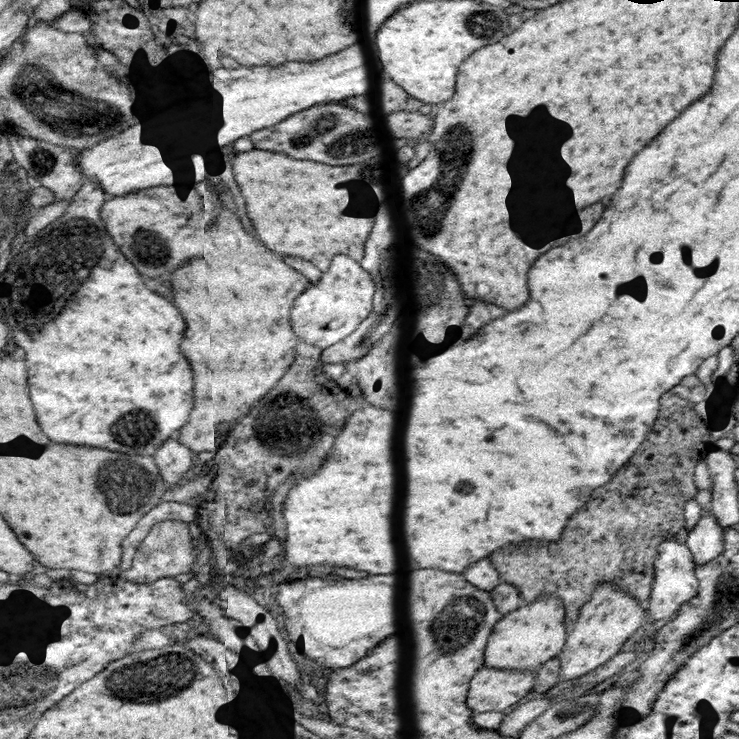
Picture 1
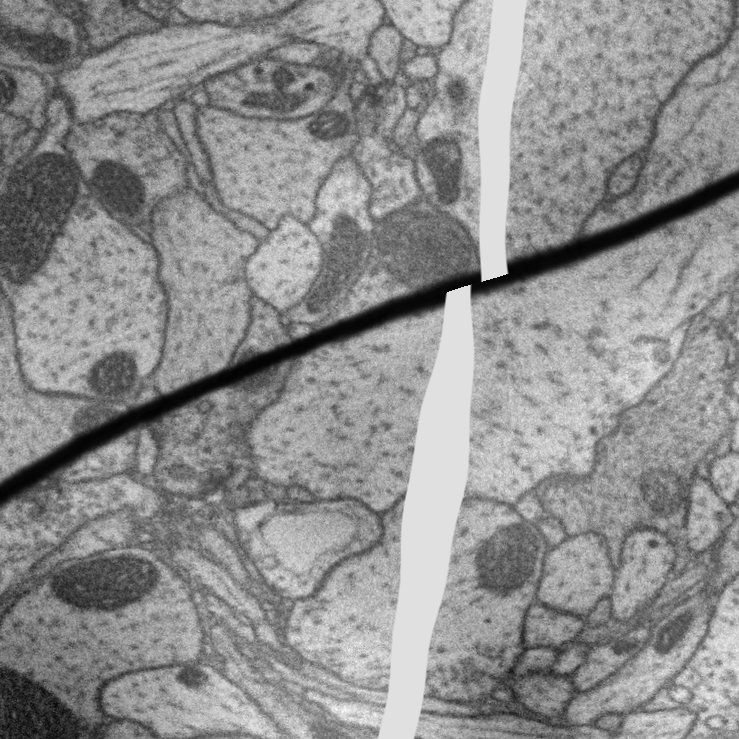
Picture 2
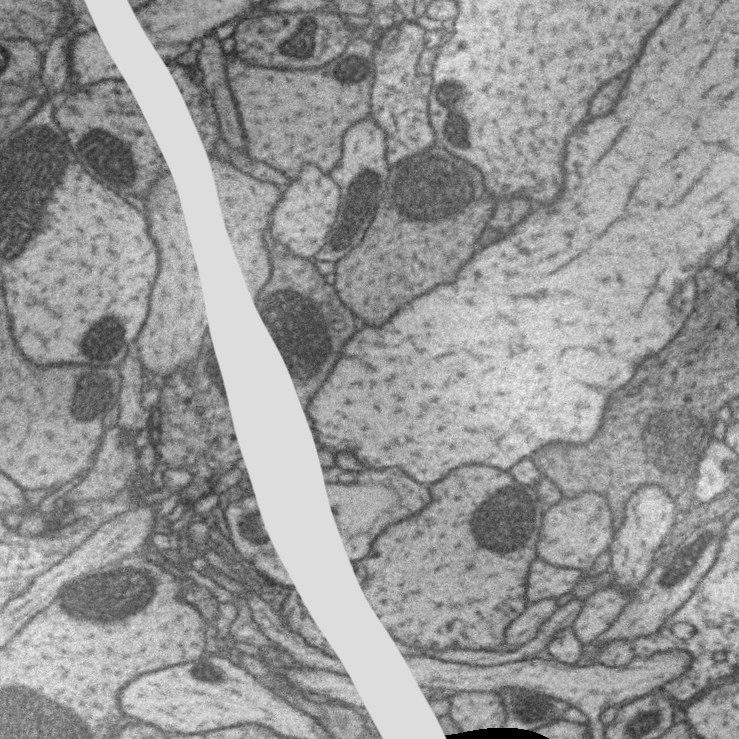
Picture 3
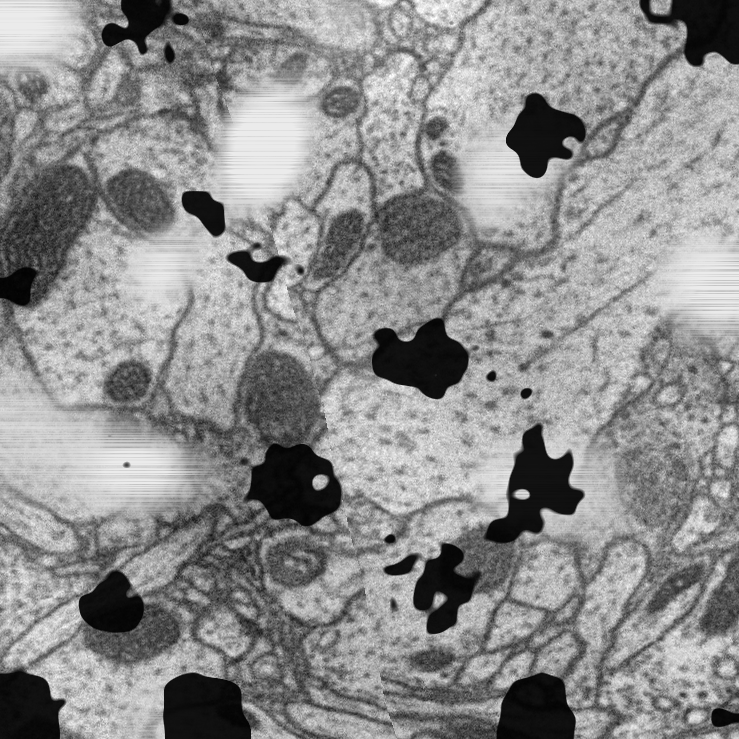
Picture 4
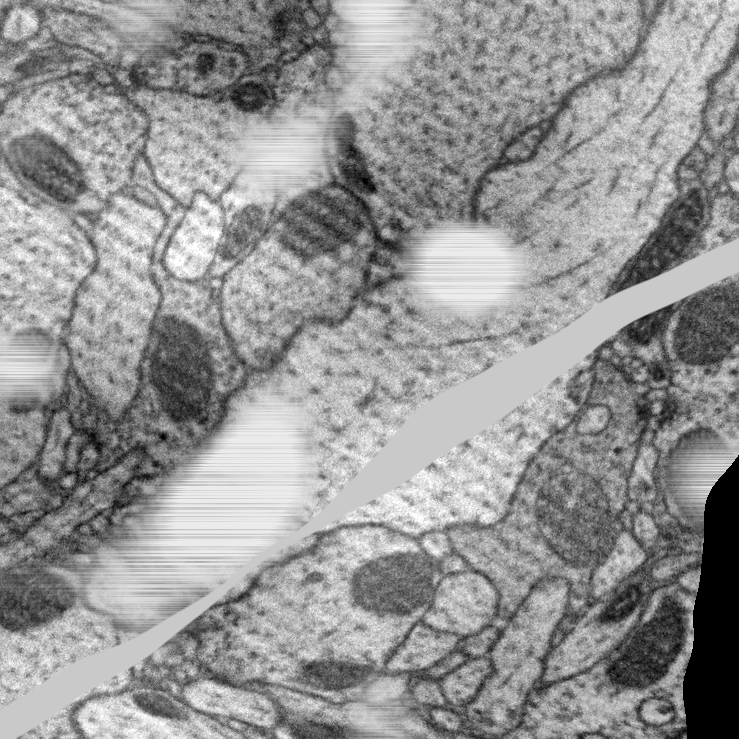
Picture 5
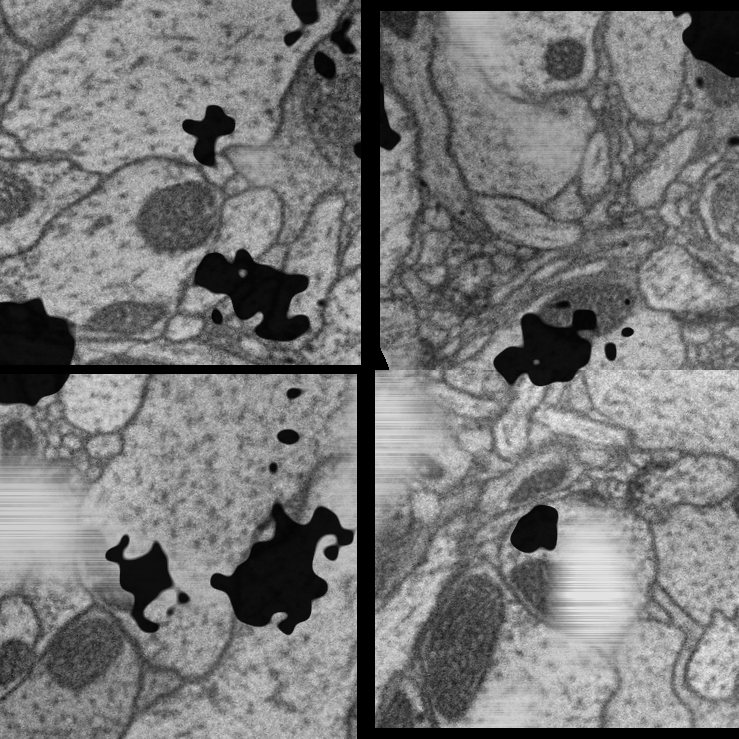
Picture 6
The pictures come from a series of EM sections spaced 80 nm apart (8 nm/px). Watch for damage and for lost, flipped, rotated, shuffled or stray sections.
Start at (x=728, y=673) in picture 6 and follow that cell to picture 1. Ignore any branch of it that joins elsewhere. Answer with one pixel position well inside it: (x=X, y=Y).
(x=332, y=310)

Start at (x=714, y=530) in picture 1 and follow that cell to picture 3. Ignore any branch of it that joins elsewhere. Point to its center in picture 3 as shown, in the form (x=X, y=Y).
(x=738, y=434)

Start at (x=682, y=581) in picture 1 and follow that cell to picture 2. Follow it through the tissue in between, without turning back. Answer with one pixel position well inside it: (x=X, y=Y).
(x=707, y=514)

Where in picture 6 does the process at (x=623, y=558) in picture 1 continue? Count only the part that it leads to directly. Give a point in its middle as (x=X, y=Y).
(x=335, y=128)

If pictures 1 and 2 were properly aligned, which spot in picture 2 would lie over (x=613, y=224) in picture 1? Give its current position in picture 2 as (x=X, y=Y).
(x=650, y=181)

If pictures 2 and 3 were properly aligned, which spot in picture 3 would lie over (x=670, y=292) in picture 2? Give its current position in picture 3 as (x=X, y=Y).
(x=674, y=243)

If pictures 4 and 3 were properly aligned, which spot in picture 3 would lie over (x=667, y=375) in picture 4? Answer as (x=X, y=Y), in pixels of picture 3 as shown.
(x=695, y=327)

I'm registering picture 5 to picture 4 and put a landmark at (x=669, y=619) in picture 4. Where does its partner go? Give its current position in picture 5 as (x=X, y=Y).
(x=594, y=655)

